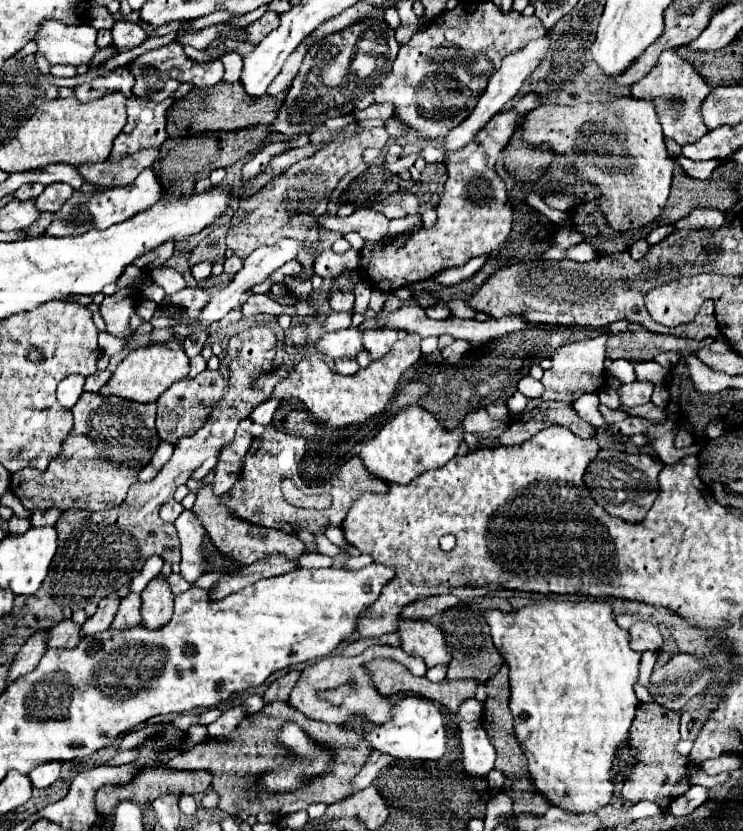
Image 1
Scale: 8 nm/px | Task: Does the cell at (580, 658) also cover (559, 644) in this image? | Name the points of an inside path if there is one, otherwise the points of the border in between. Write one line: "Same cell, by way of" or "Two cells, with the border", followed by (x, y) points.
Same cell, by way of (570, 649)

